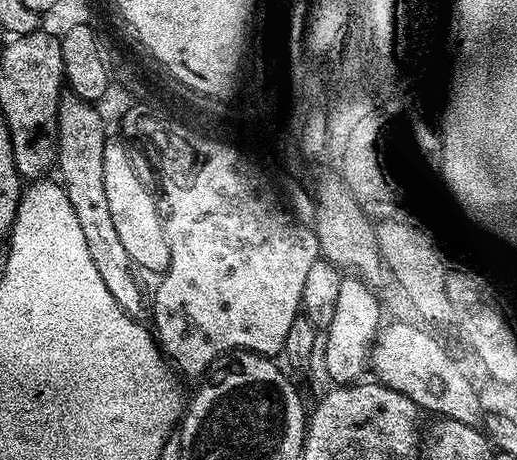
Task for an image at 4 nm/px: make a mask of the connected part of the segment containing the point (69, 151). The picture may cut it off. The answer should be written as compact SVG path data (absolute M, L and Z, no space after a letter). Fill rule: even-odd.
M69 91L59 96L56 177L68 195L68 203L72 203L72 211L76 211L76 219L80 222L84 234L84 243L88 243L88 255L92 255L92 263L96 266L96 271L100 271L100 279L104 279L104 287L112 291L112 299L116 299L116 303L122 310L130 317L138 319L143 316L141 313L145 309L147 312L148 297L147 294L146 297L142 294L136 266L130 261L128 252L124 251L119 234L112 225L107 196L104 195L102 167L108 135L102 130L101 115L94 109L97 108L91 102L84 101Z

